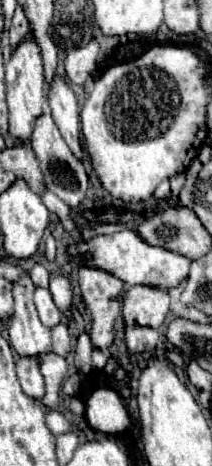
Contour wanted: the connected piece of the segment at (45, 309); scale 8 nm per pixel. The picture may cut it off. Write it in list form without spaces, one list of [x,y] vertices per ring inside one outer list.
[[[37,288],[35,294],[33,294],[33,302],[35,302],[35,308],[39,312],[39,318],[41,318],[41,322],[45,326],[53,328],[55,324],[61,322],[61,312],[55,306],[55,302],[51,300],[51,292],[47,288]]]

